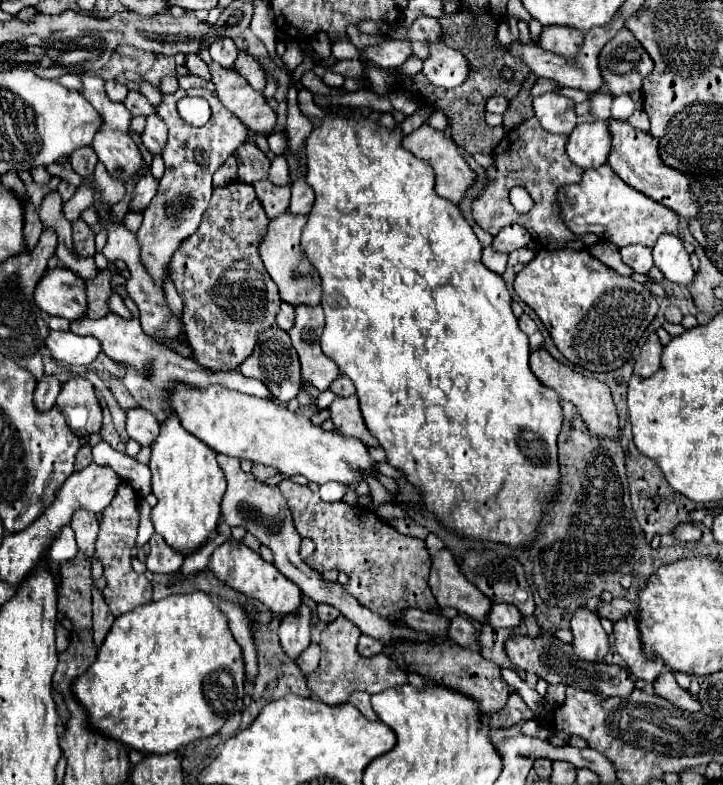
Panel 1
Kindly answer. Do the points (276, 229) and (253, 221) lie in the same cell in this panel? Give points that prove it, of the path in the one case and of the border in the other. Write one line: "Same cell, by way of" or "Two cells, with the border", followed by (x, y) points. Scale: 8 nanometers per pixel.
Two cells, with the border (270, 219), (266, 232), (262, 239), (260, 239), (258, 251), (269, 276), (278, 286), (282, 301)

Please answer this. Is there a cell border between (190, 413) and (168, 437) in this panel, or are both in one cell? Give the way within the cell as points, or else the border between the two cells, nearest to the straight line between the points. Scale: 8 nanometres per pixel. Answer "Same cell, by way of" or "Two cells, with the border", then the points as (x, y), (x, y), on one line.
Two cells, with the border (172, 413), (177, 415), (181, 426), (187, 432), (199, 438), (201, 442), (204, 442), (211, 450), (218, 454)

